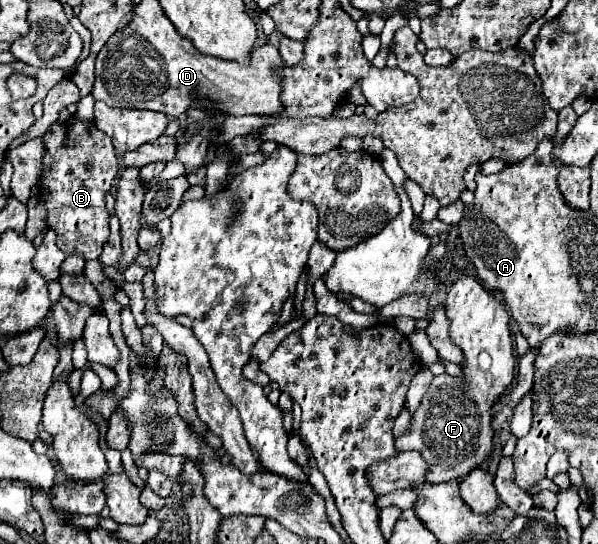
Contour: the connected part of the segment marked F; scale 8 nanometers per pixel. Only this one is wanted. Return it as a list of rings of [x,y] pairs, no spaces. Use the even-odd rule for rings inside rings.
[[[461,275],[447,293],[449,337],[461,349],[461,379],[433,377],[427,395],[411,415],[409,429],[397,439],[397,451],[419,451],[431,465],[427,469],[429,483],[445,483],[467,477],[473,469],[481,469],[493,455],[491,409],[495,401],[511,387],[515,377],[515,355],[509,333],[509,311],[501,295],[487,291],[479,279]]]

